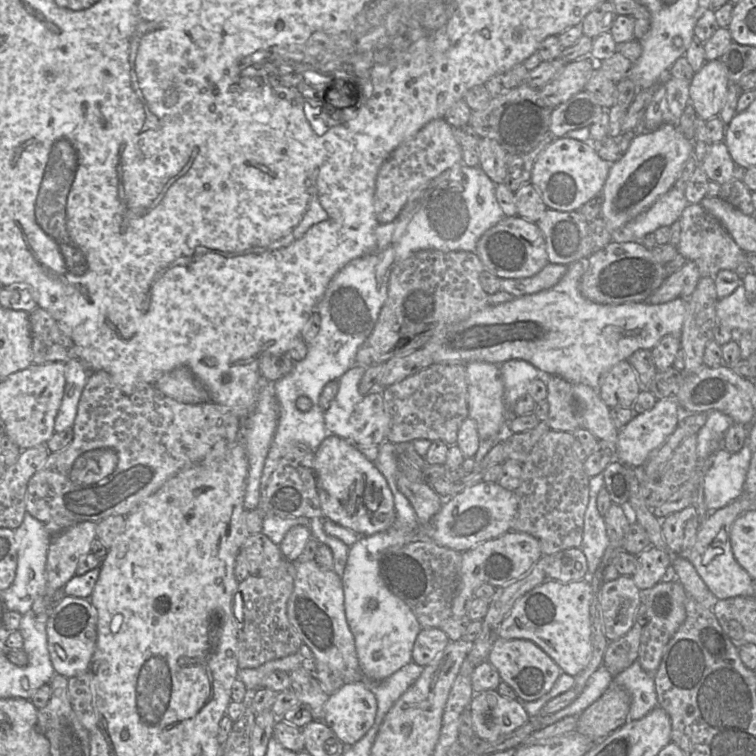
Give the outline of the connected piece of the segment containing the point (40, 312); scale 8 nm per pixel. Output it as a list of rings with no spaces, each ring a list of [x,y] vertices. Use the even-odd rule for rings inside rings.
[[[39,307],[29,313],[29,317],[32,336],[32,360],[34,364],[47,364],[52,362],[66,363],[71,359],[78,358],[76,354],[76,346],[72,338],[61,329],[56,319]]]

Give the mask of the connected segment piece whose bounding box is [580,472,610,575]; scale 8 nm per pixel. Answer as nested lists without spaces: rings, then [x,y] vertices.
[[[602,472],[589,479],[589,503],[584,515],[583,538],[580,546],[587,560],[588,575],[596,571],[610,544],[604,518],[599,514],[596,504],[598,493],[604,487],[603,477]]]

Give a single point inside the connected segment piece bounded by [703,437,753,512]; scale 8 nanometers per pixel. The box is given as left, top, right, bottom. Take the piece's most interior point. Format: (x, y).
(723, 482)

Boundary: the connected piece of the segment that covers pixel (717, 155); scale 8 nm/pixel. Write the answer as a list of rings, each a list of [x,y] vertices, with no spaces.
[[[724,141],[712,143],[700,165],[710,181],[724,184],[734,179],[736,164]]]

